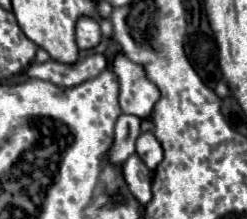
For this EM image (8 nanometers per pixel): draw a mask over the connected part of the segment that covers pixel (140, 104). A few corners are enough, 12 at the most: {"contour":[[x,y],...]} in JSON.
{"contour":[[117,52],[109,68],[119,78],[125,114],[147,118],[159,100],[141,64]]}

